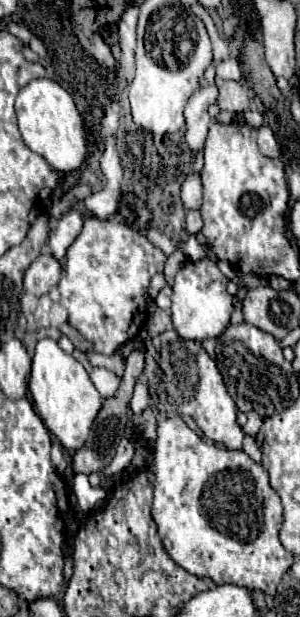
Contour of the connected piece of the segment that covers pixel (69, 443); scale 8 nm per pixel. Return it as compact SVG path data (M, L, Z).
M43 338L37 342L29 374L29 394L39 418L43 420L47 430L61 442L61 446L67 452L79 450L87 440L87 434L103 400L85 368L71 354L63 352L51 338Z

